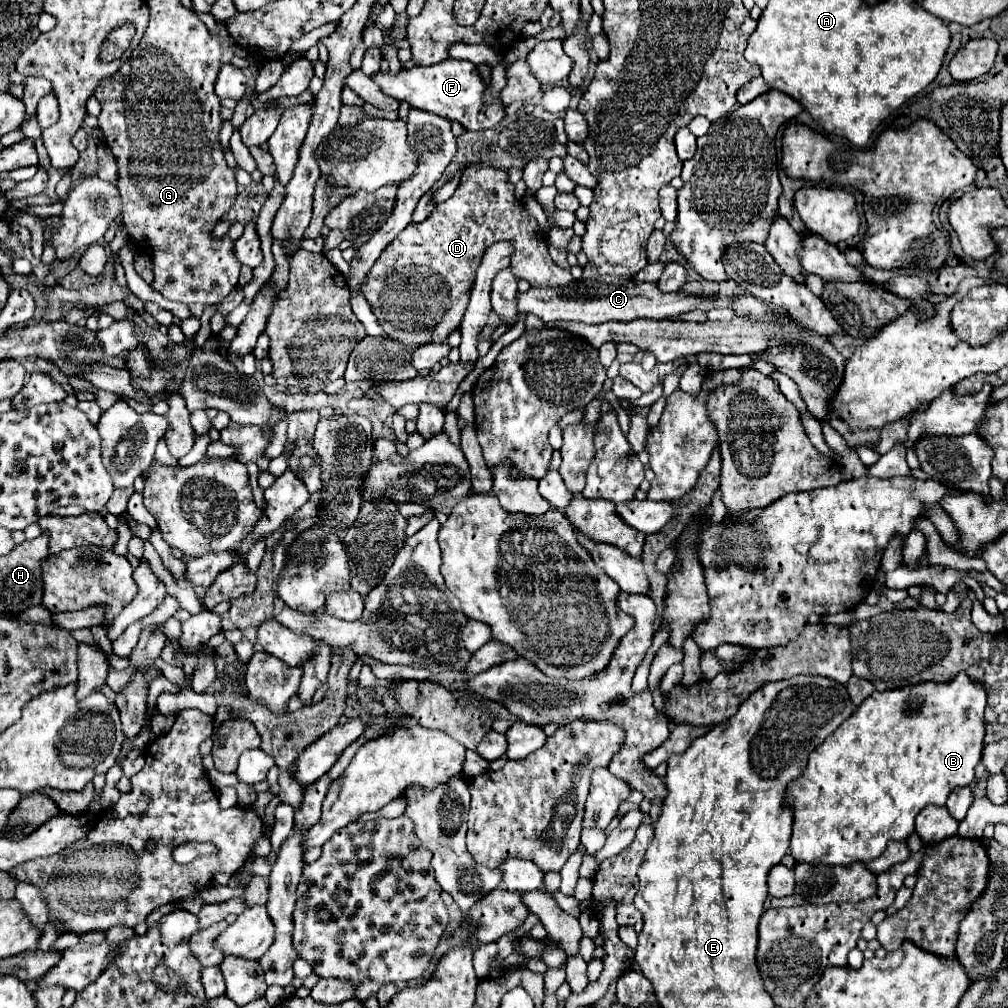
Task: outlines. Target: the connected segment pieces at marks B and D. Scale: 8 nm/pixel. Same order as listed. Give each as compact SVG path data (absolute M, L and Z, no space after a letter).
M959 673L955 681L951 683L933 683L927 681L923 685L913 685L907 689L895 689L887 693L873 691L871 697L867 697L855 713L839 725L831 737L827 737L811 755L807 769L799 779L795 779L785 795L783 807L793 809L793 835L791 835L791 855L795 863L825 863L825 865L851 865L855 861L871 861L883 853L889 841L905 841L913 831L915 831L915 817L925 805L939 805L943 807L947 801L947 795L955 787L965 787L973 781L975 777L975 765L981 761L981 751L983 751L983 737L985 737L985 725L983 725L983 711L985 711L985 689L979 683L969 681L965 673Z
M471 163L463 169L453 197L435 205L423 223L407 225L371 267L363 291L385 333L403 343L443 343L463 319L469 301L469 289L475 279L475 269L479 267L479 257L483 257L483 249L499 239L511 239L515 243L511 271L517 279L527 279L531 285L567 285L573 281L571 273L549 257L547 243L543 241L545 235L537 227L535 217L531 217L523 205L515 203L513 185L507 181L507 173L495 171L485 163Z

